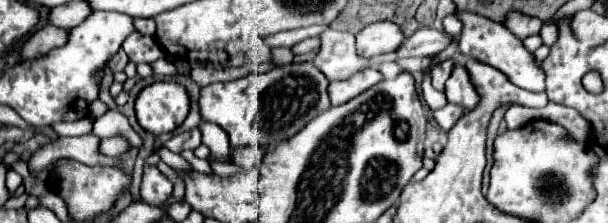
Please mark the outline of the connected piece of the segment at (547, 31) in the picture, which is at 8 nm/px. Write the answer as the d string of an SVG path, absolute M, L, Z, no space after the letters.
M547 21L547 23L541 27L539 35L541 35L543 43L545 43L547 47L551 47L551 45L555 43L555 39L557 39L557 27L555 27L553 23L549 23L549 21Z

